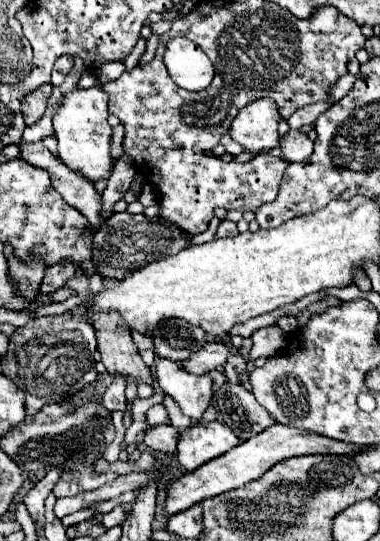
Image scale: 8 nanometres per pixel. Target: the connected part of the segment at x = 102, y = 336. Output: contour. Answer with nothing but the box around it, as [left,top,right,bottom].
[90,314,154,388]

